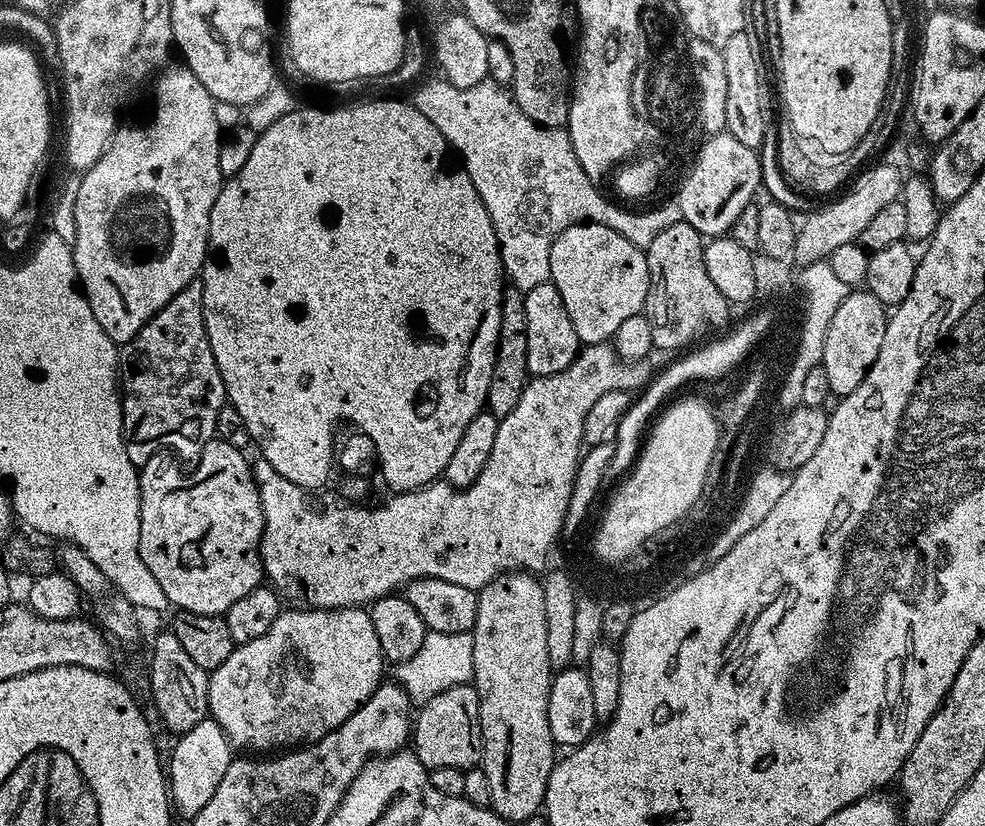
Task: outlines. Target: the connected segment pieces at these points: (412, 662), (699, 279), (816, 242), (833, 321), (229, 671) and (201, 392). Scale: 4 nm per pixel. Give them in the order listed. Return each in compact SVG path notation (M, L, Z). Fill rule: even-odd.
M425 631L422 646L414 653L414 658L404 660L395 665L395 683L404 689L413 705L426 703L434 694L442 694L442 690L450 690L459 684L472 684L474 670L474 646L471 632L458 634L442 634L441 632Z
M681 218L674 226L666 226L646 250L653 349L672 353L687 349L719 333L729 323L728 299L706 274L704 245L700 232Z
M878 164L876 166L871 165L866 169L863 169L852 182L854 188L848 192L845 191L838 200L826 205L824 208L820 208L810 213L804 220L799 223L797 234L795 238L795 246L792 251L791 259L797 261L797 265L803 266L806 264L813 264L814 261L820 261L827 259L827 256L831 254L838 246L853 243L866 228L870 219L874 218L874 215L878 214L878 211L889 205L890 202L899 199L903 191L904 176L901 175L899 170L890 164Z
M867 290L849 291L842 306L838 306L838 310L834 310L834 314L828 317L828 329L822 349L822 367L826 370L826 378L830 381L830 390L834 394L843 398L858 390L870 366L874 366L878 350L882 350L882 338L886 338L888 318L886 306Z
M363 607L308 608L303 611L281 611L274 626L270 626L262 638L236 644L230 658L209 675L208 711L211 719L218 722L233 749L244 751L241 753L268 754L273 750L321 740L342 726L342 722L362 707L382 683L380 675L386 661L382 646L378 646L378 634L374 634L371 611Z
M203 279L192 280L185 288L178 290L178 294L174 294L174 298L170 298L170 302L166 302L166 306L162 306L162 310L158 310L158 314L154 314L150 318L150 322L146 322L146 326L142 326L142 330L138 330L138 334L133 340L129 340L127 344L119 349L118 387L122 393L120 405L124 411L124 442L128 446L130 458L136 461L137 465L142 466L148 461L149 456L163 453L165 451L163 448L173 448L176 452L199 453L200 449L205 444L209 444L217 435L218 412L222 410L226 403L226 397L224 395L222 374L218 370L218 362L214 362L214 354L210 350L210 338L206 334L206 322L204 321L204 311L202 310L203 289Z

